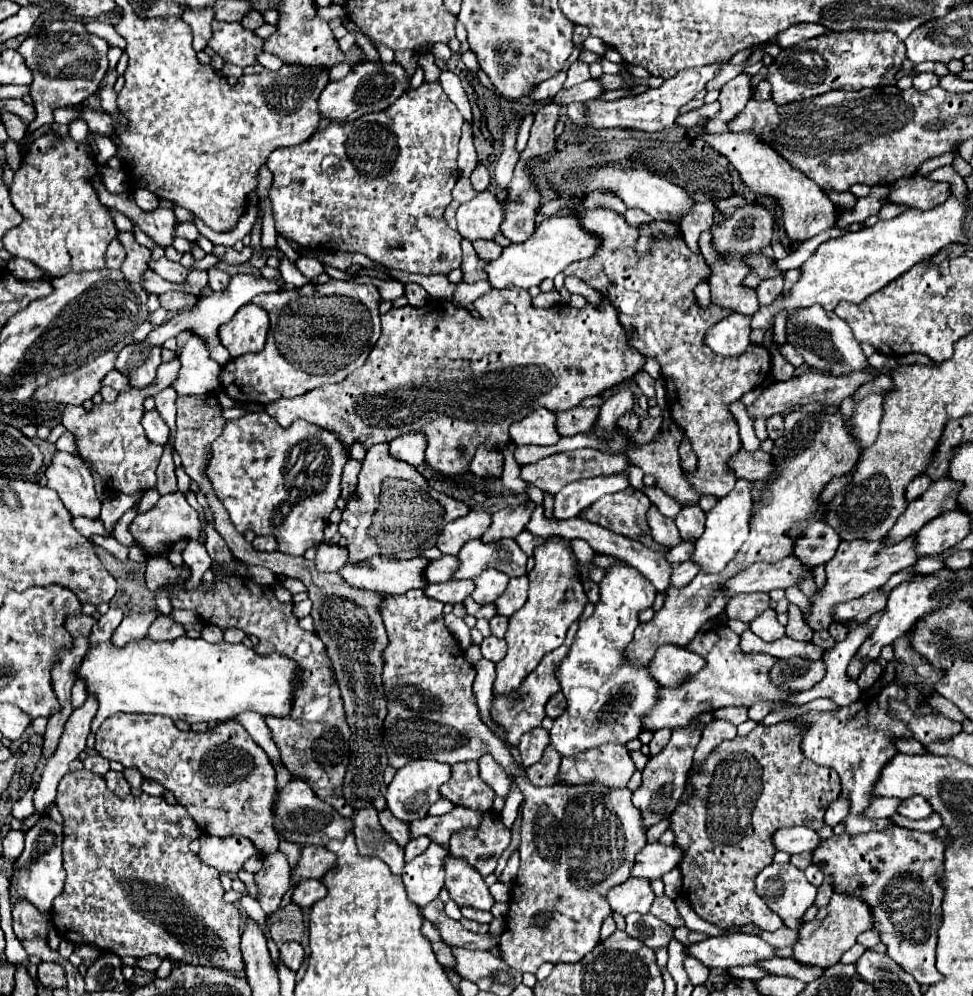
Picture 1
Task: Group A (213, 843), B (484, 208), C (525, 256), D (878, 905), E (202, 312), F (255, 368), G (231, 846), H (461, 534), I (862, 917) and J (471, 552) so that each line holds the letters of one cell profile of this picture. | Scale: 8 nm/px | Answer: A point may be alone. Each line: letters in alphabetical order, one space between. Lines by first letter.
A G
B
C
D
E
F
H
I
J

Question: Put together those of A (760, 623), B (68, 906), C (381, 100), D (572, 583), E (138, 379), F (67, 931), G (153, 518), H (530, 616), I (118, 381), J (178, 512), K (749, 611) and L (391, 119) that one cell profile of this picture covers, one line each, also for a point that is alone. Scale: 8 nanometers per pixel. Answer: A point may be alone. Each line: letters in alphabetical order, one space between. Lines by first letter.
A
B F
C
D H
E
G J
I
K
L

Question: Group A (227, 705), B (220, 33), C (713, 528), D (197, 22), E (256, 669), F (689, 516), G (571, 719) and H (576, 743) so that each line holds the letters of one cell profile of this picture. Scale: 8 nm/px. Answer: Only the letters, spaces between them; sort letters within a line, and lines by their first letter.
A E
B
C
D
F
G H

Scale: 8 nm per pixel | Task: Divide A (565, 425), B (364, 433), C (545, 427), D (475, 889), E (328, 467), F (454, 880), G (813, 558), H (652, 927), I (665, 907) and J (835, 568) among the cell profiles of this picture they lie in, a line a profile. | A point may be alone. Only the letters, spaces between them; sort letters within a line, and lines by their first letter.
A
B
C
D F
E
G
H
I
J

